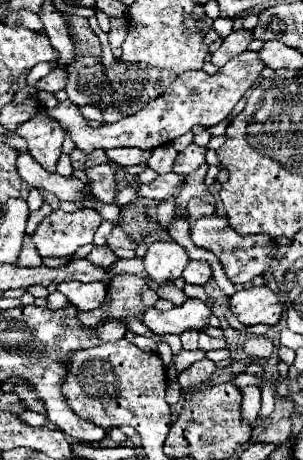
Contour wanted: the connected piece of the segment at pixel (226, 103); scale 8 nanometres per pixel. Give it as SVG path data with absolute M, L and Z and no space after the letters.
M244 50L236 54L226 66L222 66L216 74L206 74L204 70L184 72L180 74L156 100L148 102L140 112L126 116L114 124L102 124L100 128L91 128L83 118L79 107L66 100L60 102L56 108L48 110L48 114L60 122L60 126L70 132L72 142L76 148L80 148L86 154L94 149L118 148L118 146L134 146L140 150L152 150L160 144L172 142L174 138L186 134L192 126L202 124L204 128L210 128L218 122L222 122L236 102L246 94L246 90L260 78L260 72L264 70L264 64L260 62L258 52Z

